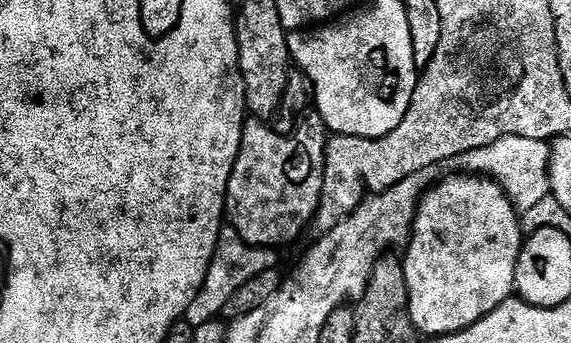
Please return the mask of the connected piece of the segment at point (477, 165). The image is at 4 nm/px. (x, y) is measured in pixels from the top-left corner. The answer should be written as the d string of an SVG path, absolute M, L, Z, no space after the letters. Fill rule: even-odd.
M502 138L485 148L459 155L457 162L464 166L464 171L475 176L486 176L498 183L516 211L535 210L543 201L548 201L551 193L551 147L547 142L528 138Z

